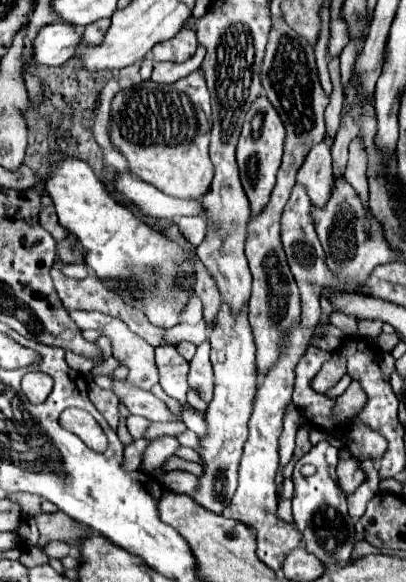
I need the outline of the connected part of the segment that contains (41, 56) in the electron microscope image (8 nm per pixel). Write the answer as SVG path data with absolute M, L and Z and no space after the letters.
M55 21L37 33L31 49L33 63L37 65L63 65L75 55L77 45L81 43L81 35L73 25L65 25L65 21Z

